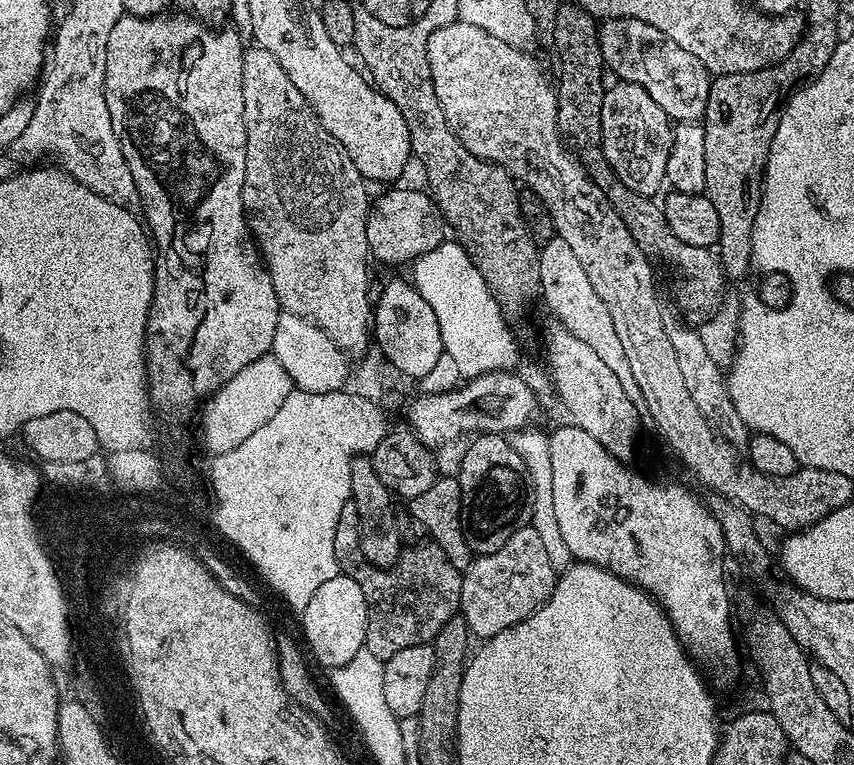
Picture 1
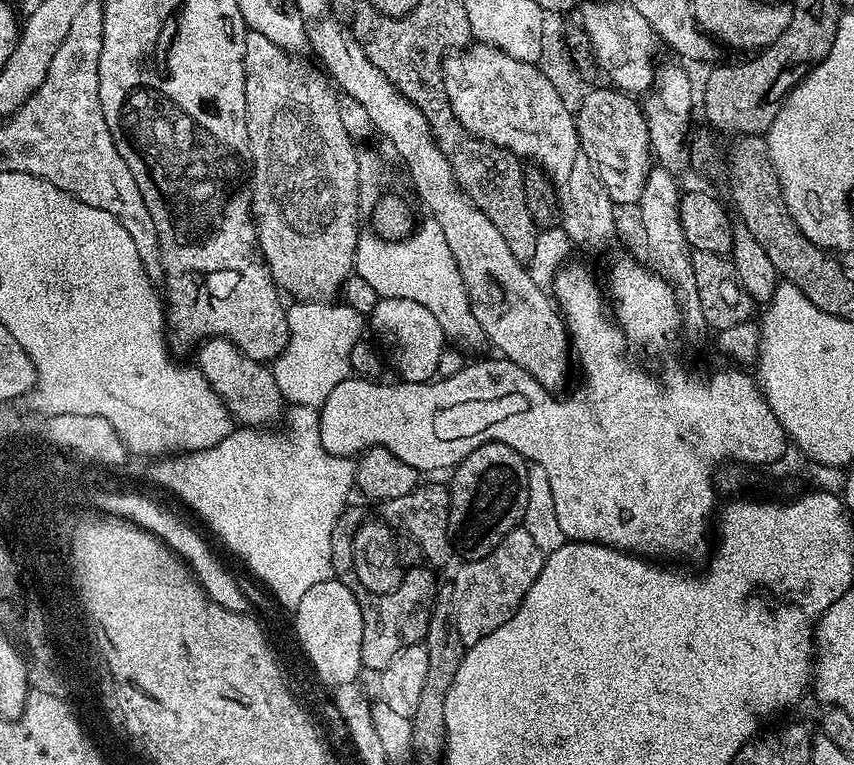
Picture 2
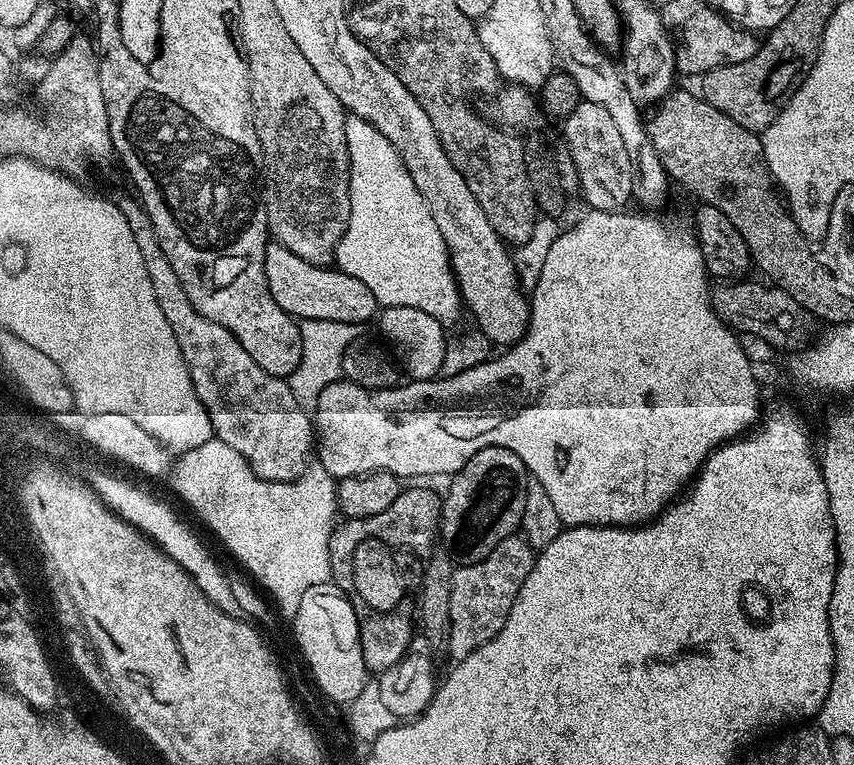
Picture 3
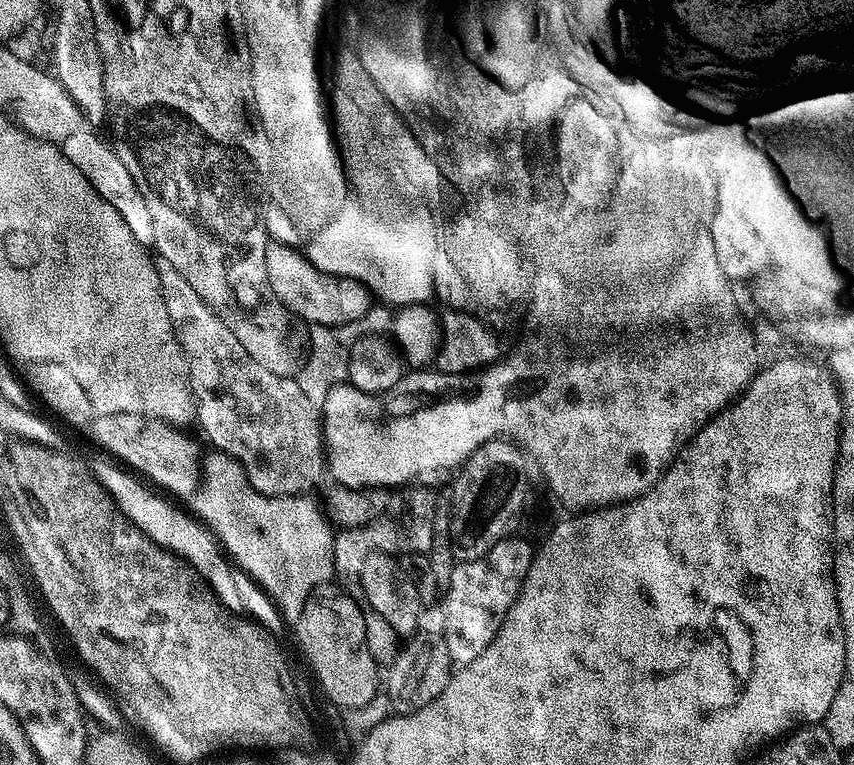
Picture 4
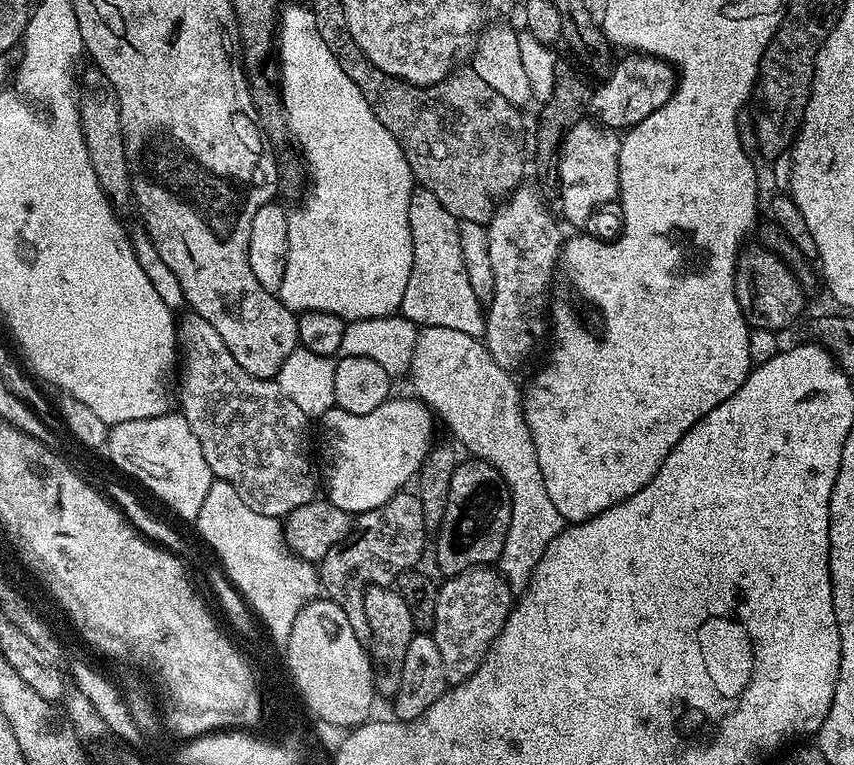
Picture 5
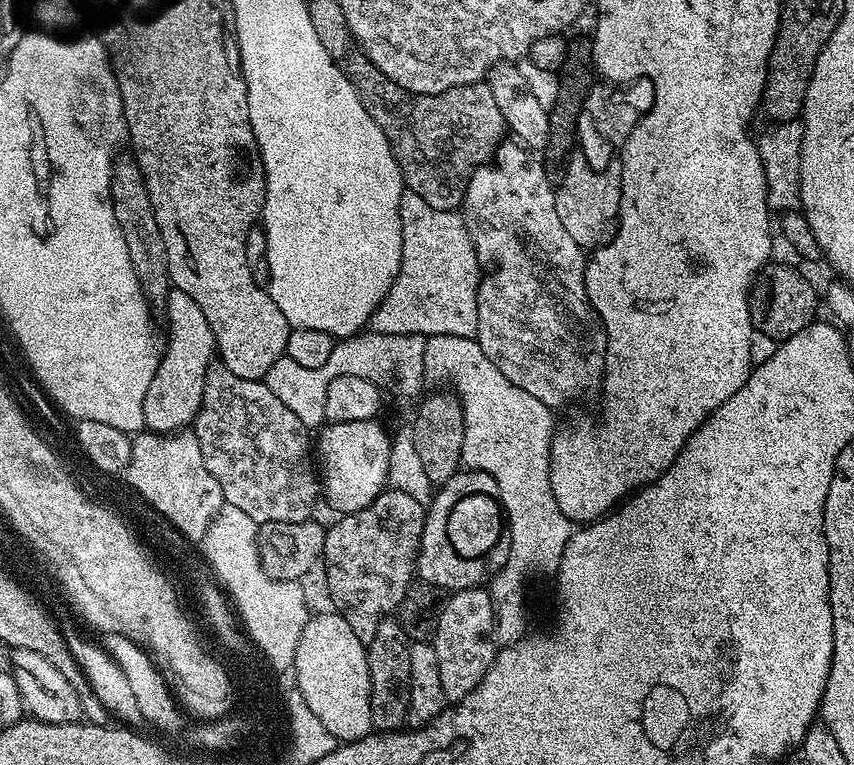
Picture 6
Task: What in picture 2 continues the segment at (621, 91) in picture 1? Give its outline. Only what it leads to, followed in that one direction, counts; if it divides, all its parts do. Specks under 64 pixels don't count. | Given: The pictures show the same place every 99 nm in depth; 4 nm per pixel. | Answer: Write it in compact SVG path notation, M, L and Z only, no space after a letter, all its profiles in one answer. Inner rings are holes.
M612 86L596 88L584 96L580 109L575 109L576 133L590 158L592 169L608 189L613 205L639 205L640 195L650 169L654 164L652 143L643 107L631 95Z

